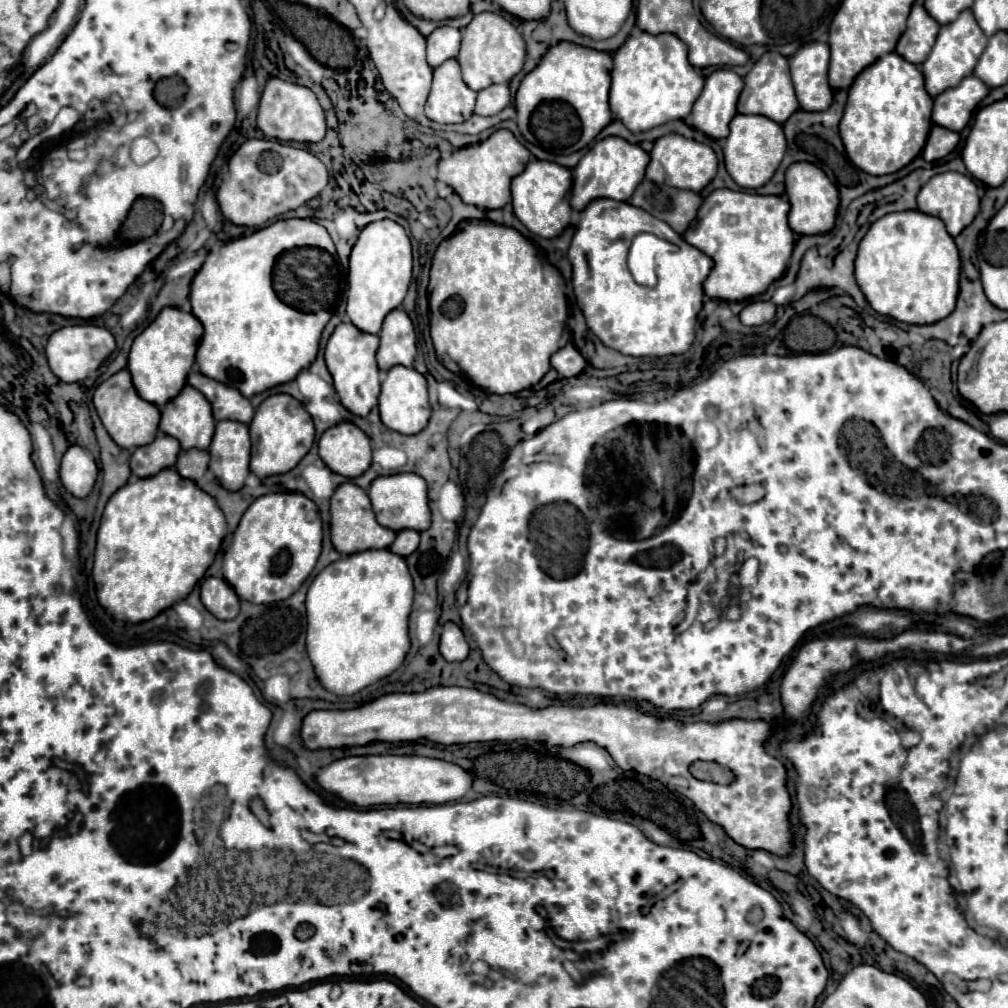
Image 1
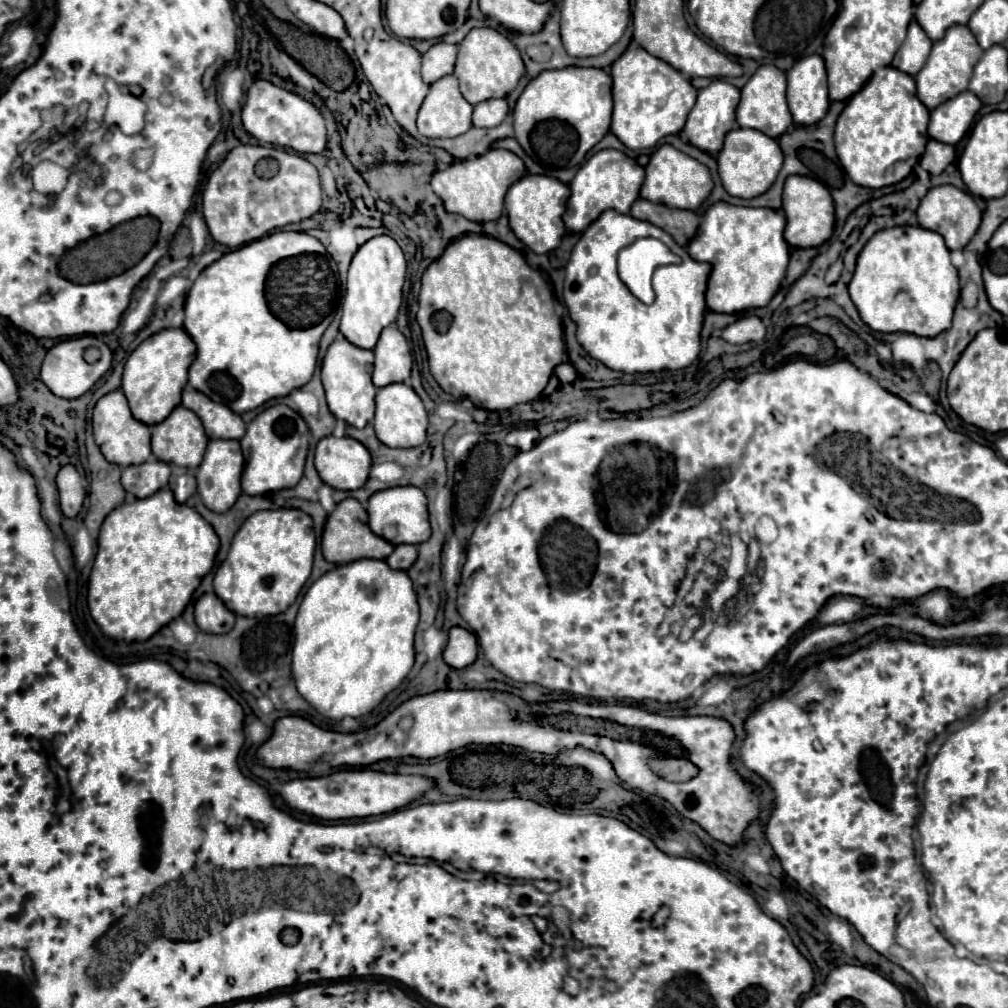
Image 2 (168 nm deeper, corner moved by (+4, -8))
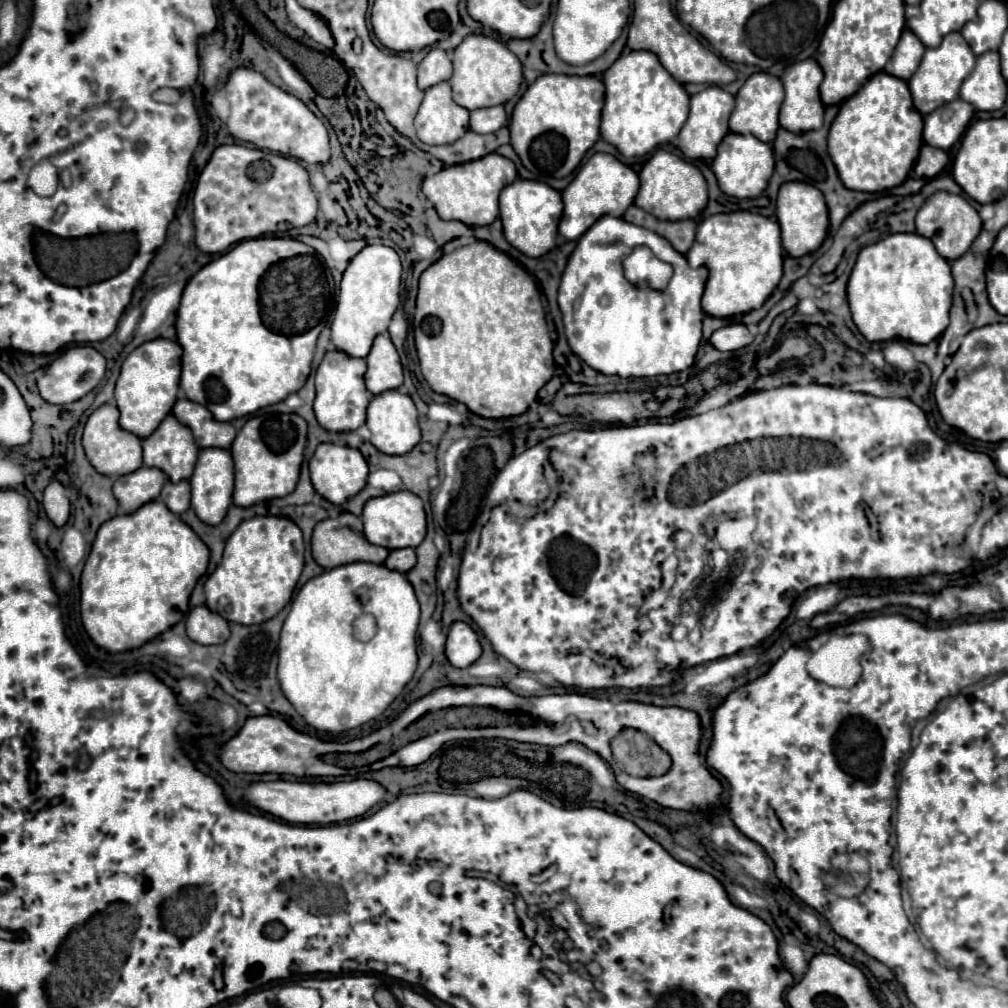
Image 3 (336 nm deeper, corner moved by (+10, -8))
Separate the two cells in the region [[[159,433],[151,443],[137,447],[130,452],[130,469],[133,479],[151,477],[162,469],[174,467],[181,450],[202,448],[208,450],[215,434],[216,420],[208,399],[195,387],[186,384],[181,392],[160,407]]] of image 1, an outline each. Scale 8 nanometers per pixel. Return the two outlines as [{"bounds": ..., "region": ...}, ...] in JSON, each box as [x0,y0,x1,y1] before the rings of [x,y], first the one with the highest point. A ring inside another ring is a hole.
[{"bounds":[159,384,216,450],"region":[[[186,384],[181,392],[160,407],[159,431],[174,436],[182,450],[208,450],[215,434],[216,420],[208,399]]]},{"bounds":[130,432,181,479],"region":[[[159,432],[151,443],[130,452],[133,479],[151,477],[162,469],[174,467],[181,450],[181,444],[174,436]]]}]

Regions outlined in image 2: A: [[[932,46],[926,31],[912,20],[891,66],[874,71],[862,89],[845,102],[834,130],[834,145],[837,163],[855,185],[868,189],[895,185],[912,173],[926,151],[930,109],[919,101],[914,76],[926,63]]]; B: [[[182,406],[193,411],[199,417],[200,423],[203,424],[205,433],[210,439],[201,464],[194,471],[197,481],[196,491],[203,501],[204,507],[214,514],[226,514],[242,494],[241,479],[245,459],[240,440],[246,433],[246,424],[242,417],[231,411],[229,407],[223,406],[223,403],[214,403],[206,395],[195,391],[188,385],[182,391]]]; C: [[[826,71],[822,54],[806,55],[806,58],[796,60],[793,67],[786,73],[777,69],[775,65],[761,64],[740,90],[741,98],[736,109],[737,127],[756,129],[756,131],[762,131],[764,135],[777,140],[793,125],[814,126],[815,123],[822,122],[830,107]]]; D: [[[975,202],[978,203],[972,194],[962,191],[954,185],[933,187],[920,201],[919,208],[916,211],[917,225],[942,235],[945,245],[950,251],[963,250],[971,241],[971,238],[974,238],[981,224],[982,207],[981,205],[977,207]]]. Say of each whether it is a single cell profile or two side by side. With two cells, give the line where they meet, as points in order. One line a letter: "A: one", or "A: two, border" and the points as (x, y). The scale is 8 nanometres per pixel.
A: two, border (891, 66), (902, 71), (913, 77)
B: two, border (210, 440), (215, 438), (239, 440)
C: two, border (786, 73), (786, 106), (790, 112), (793, 124)
D: one

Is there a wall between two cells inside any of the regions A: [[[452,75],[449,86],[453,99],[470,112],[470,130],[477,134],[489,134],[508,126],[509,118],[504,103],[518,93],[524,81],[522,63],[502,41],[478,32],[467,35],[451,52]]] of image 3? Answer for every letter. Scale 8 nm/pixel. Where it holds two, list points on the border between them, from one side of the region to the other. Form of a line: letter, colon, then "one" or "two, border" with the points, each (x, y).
A: two, border (502, 105), (482, 106), (470, 112)

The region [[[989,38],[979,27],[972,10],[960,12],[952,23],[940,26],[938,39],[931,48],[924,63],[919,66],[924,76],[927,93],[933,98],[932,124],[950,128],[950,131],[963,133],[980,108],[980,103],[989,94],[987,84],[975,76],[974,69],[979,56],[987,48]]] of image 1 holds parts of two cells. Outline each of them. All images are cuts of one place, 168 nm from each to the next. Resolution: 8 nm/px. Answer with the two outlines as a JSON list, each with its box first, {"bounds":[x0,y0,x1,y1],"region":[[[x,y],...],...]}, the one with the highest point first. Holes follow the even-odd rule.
[{"bounds":[919,8,989,98],"region":[[[970,8],[960,12],[957,19],[952,20],[952,23],[940,26],[938,39],[931,48],[927,59],[919,66],[929,96],[935,98],[940,92],[946,91],[950,87],[956,87],[956,84],[963,80],[964,76],[974,74],[977,60],[987,48],[988,41],[989,38],[979,27]]]},{"bounds":[932,76,989,133],"region":[[[964,76],[956,87],[950,87],[933,98],[932,124],[963,133],[961,129],[965,127],[965,131],[969,127],[989,90],[979,76]]]}]

